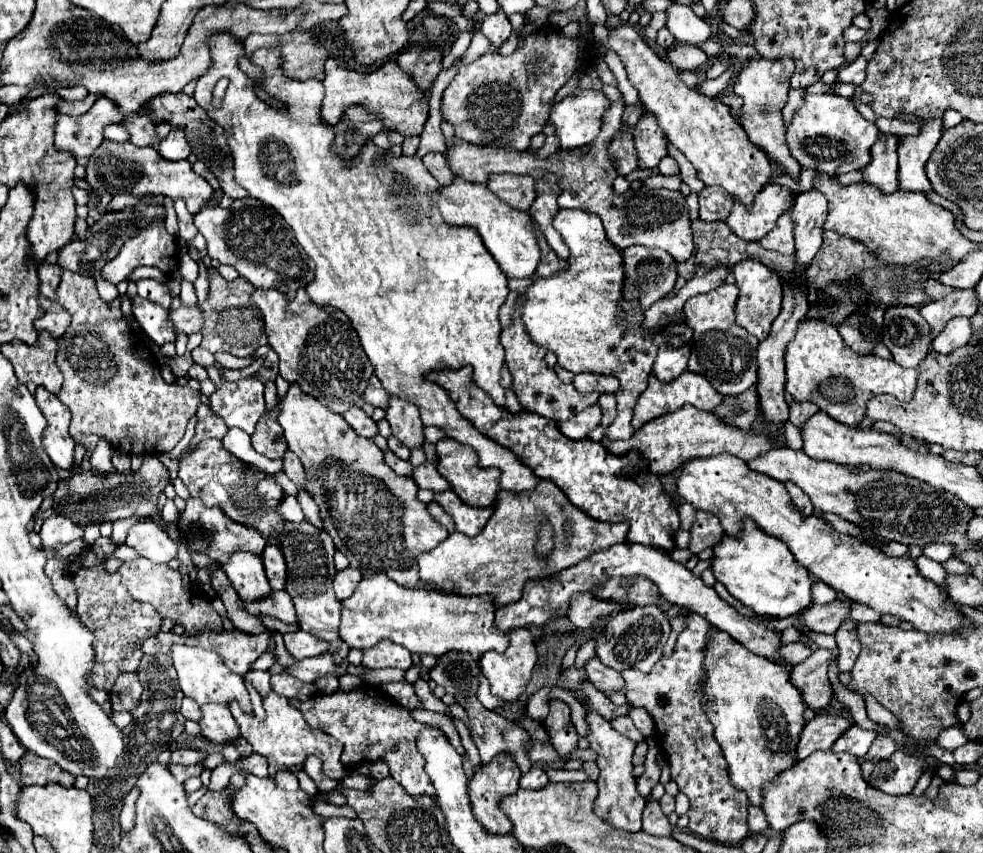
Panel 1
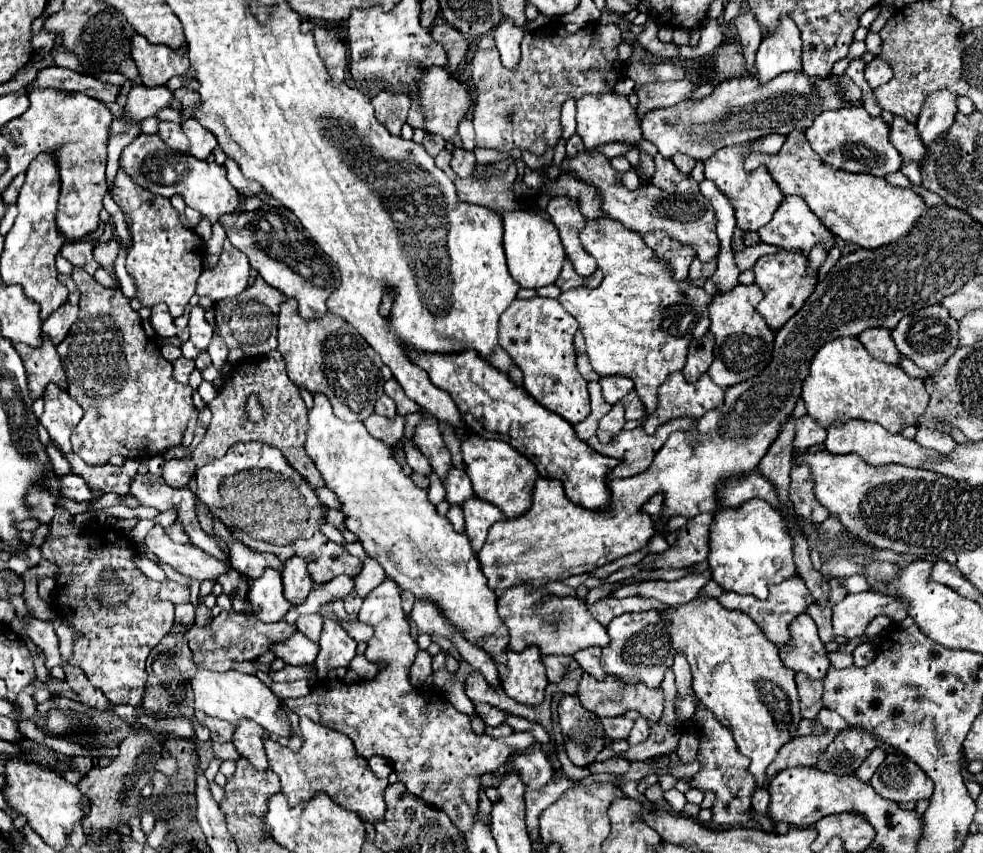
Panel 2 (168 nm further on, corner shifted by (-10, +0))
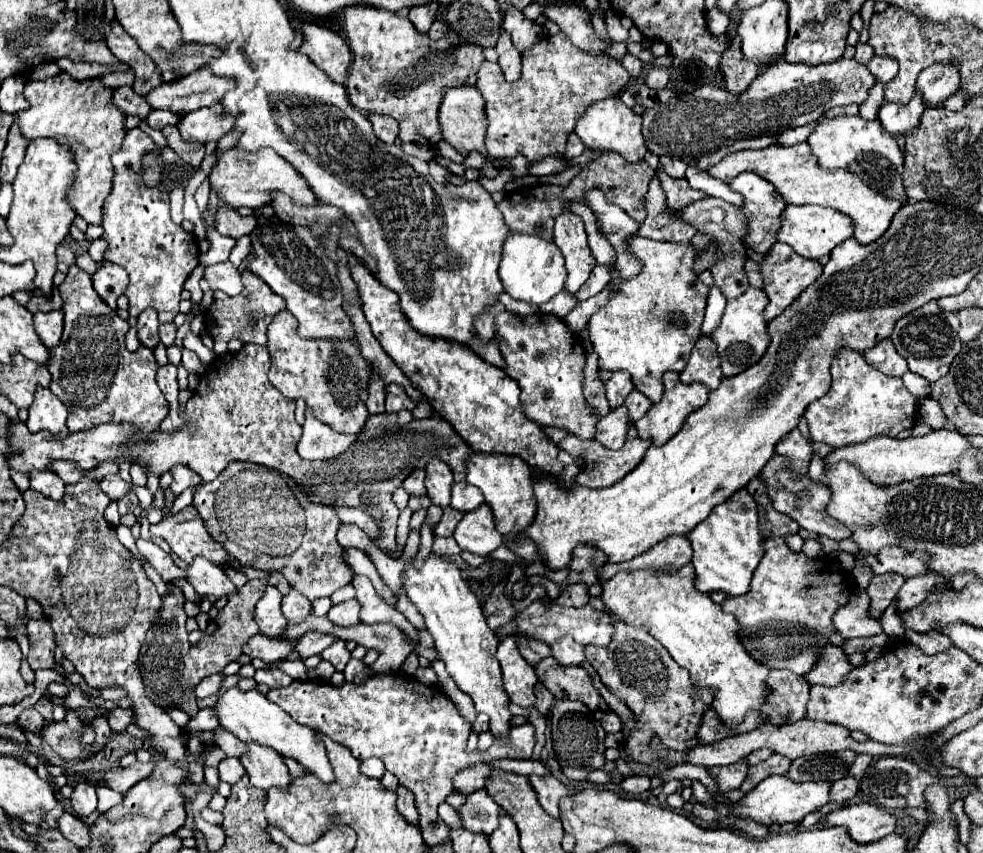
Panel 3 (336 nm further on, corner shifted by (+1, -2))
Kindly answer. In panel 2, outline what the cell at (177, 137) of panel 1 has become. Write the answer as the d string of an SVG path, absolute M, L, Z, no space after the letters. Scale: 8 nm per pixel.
M194 118L186 120L182 124L182 130L186 132L188 140L190 140L190 154L196 156L198 160L206 160L206 156L218 146L218 140L214 140L212 132L206 132L206 128L202 128L200 122L196 122Z

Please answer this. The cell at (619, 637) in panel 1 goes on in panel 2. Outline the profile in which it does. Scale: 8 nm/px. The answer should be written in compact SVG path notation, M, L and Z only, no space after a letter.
M646 610L646 612L622 614L608 624L608 634L612 642L606 648L602 648L604 672L622 678L622 682L630 682L630 684L642 682L648 688L660 688L664 680L664 672L674 662L676 650L672 648L670 634L658 612Z

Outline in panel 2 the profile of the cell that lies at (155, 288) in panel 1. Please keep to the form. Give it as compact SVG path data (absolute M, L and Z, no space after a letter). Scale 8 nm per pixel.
M118 168L114 178L112 198L122 208L132 234L132 248L128 252L126 270L136 284L136 296L142 300L143 307L152 308L158 302L164 302L168 304L174 318L182 316L186 304L196 292L196 280L202 274L202 238L198 238L194 230L182 226L178 212L168 198L138 188L138 184L134 184L130 176L122 172L122 168Z

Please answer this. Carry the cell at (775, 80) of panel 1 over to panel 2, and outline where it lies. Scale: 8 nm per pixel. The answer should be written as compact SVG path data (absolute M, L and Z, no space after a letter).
M782 16L778 28L774 32L766 32L762 44L756 52L756 68L758 78L768 82L782 72L802 70L800 62L800 32L790 16Z

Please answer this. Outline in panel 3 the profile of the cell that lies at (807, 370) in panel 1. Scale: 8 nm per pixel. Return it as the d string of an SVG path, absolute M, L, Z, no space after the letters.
M839 348L831 360L831 380L829 392L809 404L805 410L811 440L841 448L881 434L895 438L901 430L913 428L919 398L903 386L901 378L885 376L883 372L869 366L859 352Z

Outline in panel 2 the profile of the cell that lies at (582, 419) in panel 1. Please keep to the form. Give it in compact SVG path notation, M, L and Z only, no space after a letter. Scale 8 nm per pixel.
M614 404L612 410L600 420L600 426L598 426L598 432L596 436L600 438L600 442L610 442L612 436L616 436L626 424L626 418L624 418L624 408L622 404Z

